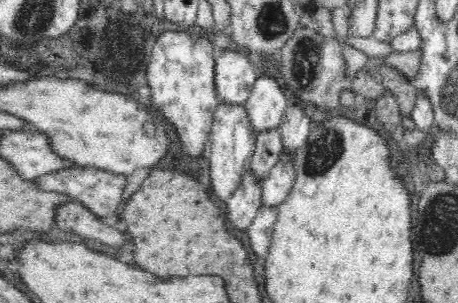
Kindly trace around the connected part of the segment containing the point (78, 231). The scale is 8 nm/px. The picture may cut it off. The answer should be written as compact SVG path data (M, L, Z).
M74 200L60 204L53 216L55 231L73 233L84 239L96 239L107 245L121 248L127 243L125 233L117 231L101 221L101 217L90 213Z

